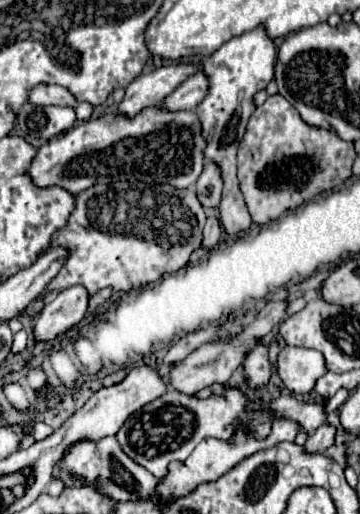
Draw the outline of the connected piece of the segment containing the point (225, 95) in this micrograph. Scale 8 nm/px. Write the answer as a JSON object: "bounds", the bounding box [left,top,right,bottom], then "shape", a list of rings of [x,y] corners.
{"bounds":[196,26,276,236],"shape":[[[264,26],[228,40],[210,58],[204,60],[204,72],[210,78],[210,92],[206,100],[196,108],[196,112],[200,116],[204,138],[208,142],[204,150],[206,160],[214,160],[222,168],[224,192],[220,200],[220,222],[230,236],[238,236],[252,224],[236,178],[236,152],[244,136],[248,118],[254,112],[252,96],[258,90],[264,90],[268,82],[274,78],[274,62],[276,62],[276,46],[274,40],[264,32]]]}

